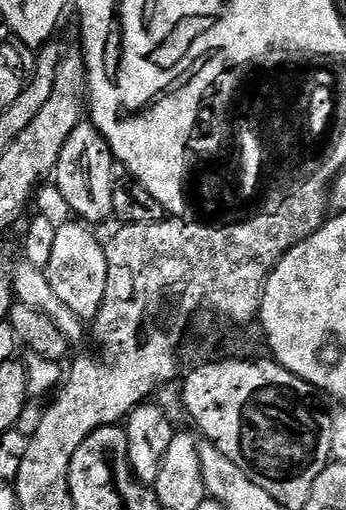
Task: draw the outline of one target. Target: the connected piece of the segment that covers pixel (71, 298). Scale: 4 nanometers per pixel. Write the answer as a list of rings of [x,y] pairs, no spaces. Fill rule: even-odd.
[[[88,224],[57,225],[55,247],[51,247],[51,259],[47,266],[47,276],[51,283],[51,291],[71,307],[74,315],[82,319],[96,318],[99,307],[103,303],[103,295],[107,291],[107,255],[105,246],[92,233]]]

